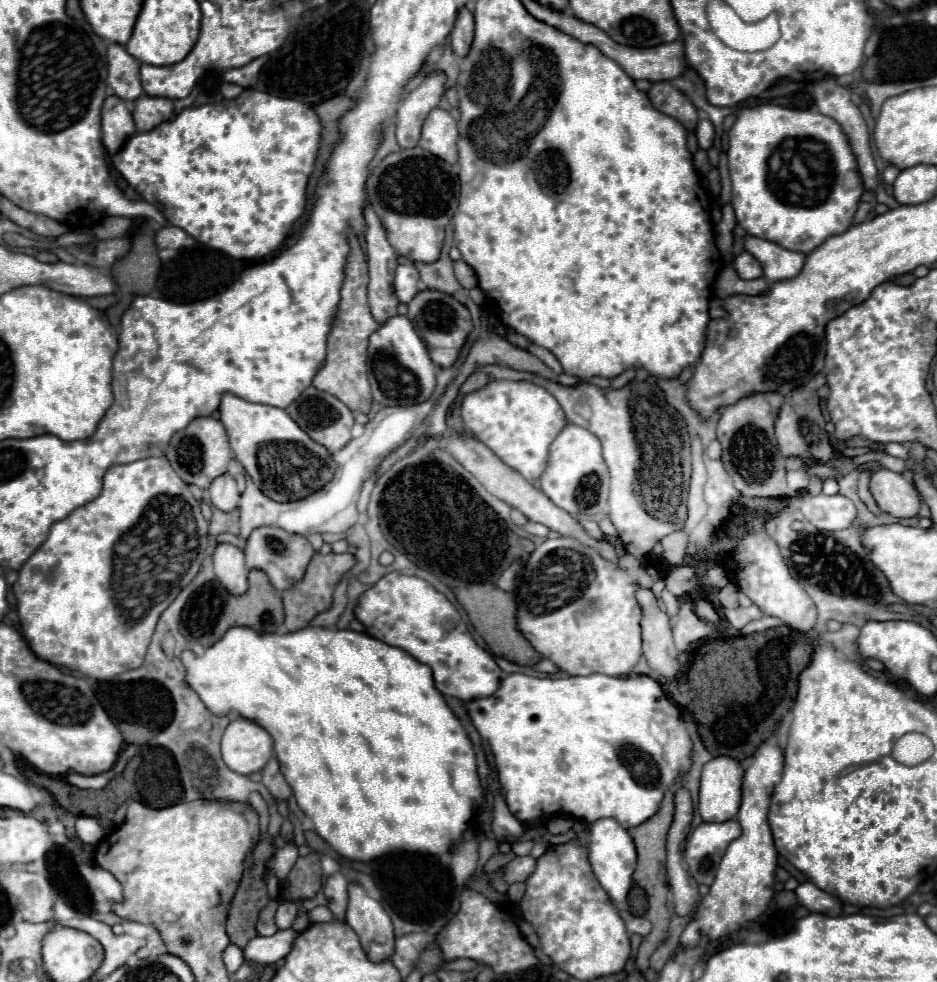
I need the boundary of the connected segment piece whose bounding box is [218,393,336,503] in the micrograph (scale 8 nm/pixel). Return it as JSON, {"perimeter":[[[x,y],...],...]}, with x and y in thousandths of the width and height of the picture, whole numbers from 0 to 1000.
{"perimeter":[[[239,400],[233,421],[241,435],[250,465],[258,471],[277,500],[282,500],[282,504],[288,508],[295,508],[297,512],[324,508],[354,490],[359,471],[352,459],[346,453],[333,449],[303,416],[267,410],[248,400]]]}

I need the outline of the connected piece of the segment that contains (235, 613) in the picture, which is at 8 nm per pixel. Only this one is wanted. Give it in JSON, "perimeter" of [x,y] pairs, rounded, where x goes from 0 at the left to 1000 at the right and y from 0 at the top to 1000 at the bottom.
{"perimeter":[[[275,579],[267,581],[265,592],[267,592],[267,600],[256,608],[239,604],[237,598],[231,598],[231,596],[211,600],[203,608],[203,612],[194,624],[194,647],[203,655],[209,655],[209,657],[213,655],[211,661],[222,661],[222,659],[226,659],[226,655],[235,653],[245,638],[267,638],[275,645],[301,643],[303,620],[301,620],[299,604],[288,596],[282,581],[275,581]]]}

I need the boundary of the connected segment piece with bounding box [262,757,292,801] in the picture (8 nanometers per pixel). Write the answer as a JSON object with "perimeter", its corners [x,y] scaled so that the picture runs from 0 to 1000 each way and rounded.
{"perimeter":[[[290,771],[290,773],[284,777],[284,781],[280,783],[280,797],[286,801],[288,810],[290,810],[292,814],[297,814],[297,816],[305,816],[305,814],[312,810],[307,797],[305,797],[305,793],[303,793],[303,789],[299,787],[299,779],[297,779],[295,771]]]}

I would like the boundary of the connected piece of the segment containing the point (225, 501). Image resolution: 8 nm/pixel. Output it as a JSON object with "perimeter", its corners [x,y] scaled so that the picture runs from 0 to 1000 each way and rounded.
{"perimeter":[[[241,482],[235,488],[228,488],[224,494],[224,512],[235,520],[250,520],[254,516],[256,502],[252,498],[252,490]]]}

